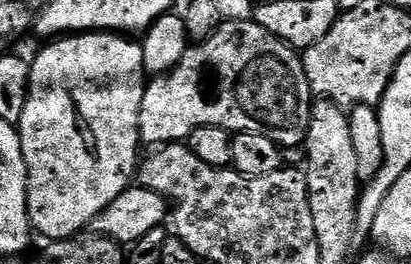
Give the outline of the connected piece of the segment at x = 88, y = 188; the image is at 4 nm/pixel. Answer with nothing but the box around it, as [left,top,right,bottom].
[17,31,148,242]

